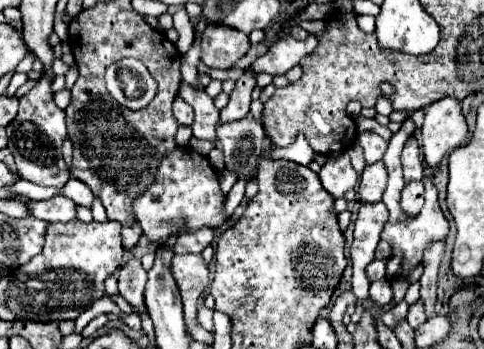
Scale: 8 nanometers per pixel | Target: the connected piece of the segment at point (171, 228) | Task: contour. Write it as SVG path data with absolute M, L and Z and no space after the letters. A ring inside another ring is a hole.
M174 147L156 169L156 179L134 199L134 219L148 243L160 245L172 235L194 233L202 227L218 229L228 221L224 213L226 195L220 189L218 173L210 161L192 147Z

